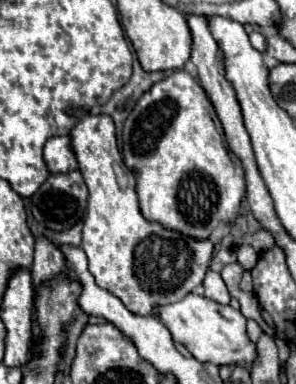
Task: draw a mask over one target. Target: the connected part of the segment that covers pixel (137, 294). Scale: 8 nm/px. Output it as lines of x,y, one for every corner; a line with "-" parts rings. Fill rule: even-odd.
68,109
68,115
76,117
78,121
70,131
70,145
78,161
78,171
82,173
90,191
82,233
82,249
90,261
90,273
94,275
98,285
102,285
102,289
114,293
132,313
154,315
154,305
168,305
170,301
180,301
182,297
186,297
186,293
190,293
196,285
204,281
214,245
210,241
190,241
190,237
170,233
168,229
162,229
162,225
150,223
142,217
134,189
134,175
130,169
126,169
122,155
116,147
116,131
110,115
92,115
84,109

